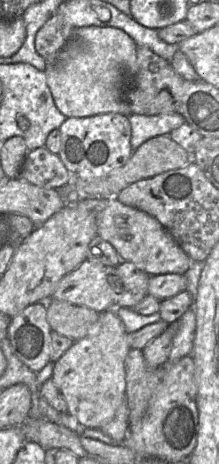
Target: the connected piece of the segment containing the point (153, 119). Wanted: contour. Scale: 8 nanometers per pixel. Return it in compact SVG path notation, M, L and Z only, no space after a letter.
M177 113L158 114L153 116L130 114L131 147L136 150L145 141L170 132L186 121Z

